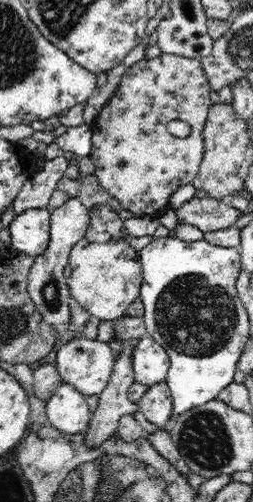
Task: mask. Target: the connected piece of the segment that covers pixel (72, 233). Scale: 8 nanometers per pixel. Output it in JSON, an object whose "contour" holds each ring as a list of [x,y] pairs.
{"contour":[[[70,197],[64,204],[49,208],[50,215],[50,236],[44,252],[33,257],[34,262],[29,271],[27,287],[34,305],[42,312],[46,323],[58,326],[62,322],[68,322],[70,311],[69,285],[64,270],[70,264],[72,248],[79,240],[84,238],[90,219],[91,211],[80,202],[79,197]]]}

